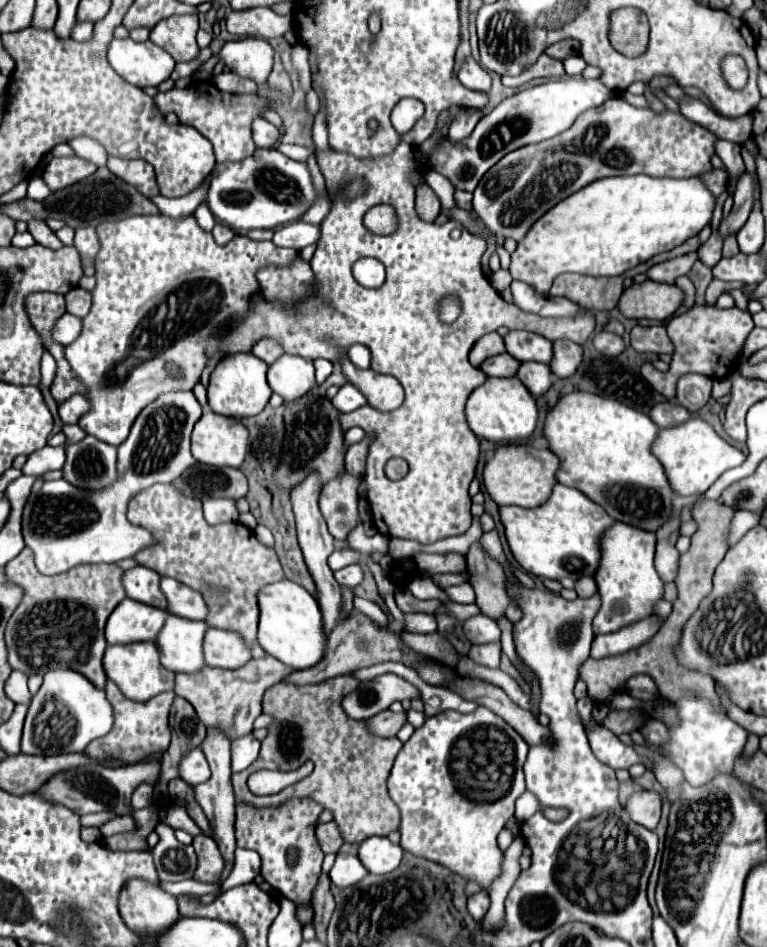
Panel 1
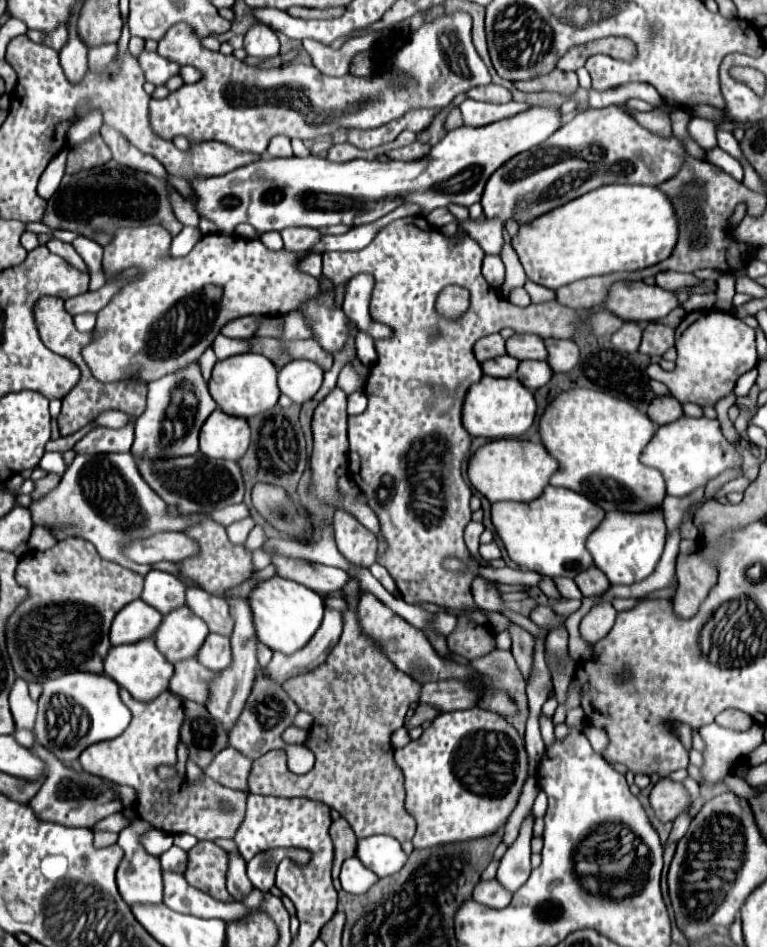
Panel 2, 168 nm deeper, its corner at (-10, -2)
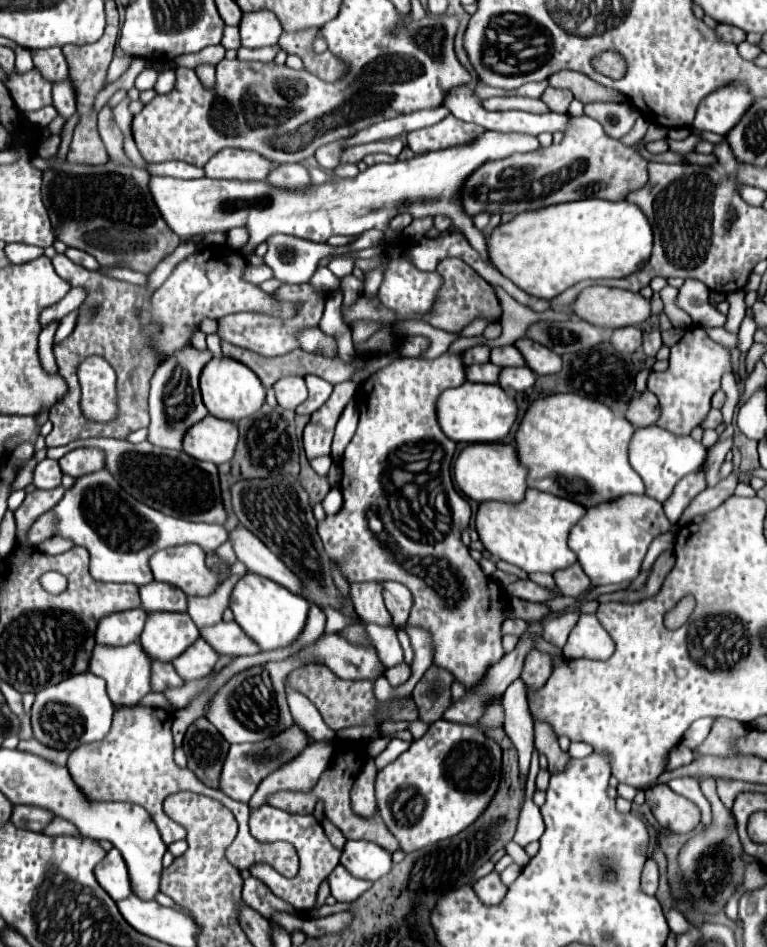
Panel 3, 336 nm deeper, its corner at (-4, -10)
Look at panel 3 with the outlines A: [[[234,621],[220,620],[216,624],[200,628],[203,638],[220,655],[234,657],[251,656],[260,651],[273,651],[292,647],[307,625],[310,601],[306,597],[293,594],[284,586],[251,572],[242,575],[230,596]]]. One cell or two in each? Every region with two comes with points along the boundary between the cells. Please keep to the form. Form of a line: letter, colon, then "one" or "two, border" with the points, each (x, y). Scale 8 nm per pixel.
A: two, border (234, 621), (247, 635), (260, 650)

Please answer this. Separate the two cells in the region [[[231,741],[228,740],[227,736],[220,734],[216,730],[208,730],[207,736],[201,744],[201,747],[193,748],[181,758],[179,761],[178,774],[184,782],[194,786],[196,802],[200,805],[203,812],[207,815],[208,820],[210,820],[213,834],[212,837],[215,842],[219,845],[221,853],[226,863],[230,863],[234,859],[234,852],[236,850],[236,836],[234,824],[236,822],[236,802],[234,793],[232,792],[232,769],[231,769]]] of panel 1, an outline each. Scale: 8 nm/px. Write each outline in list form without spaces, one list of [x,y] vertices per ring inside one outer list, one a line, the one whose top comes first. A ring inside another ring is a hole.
[[[208,730],[207,736],[201,744],[203,753],[210,766],[211,777],[207,782],[202,782],[198,786],[195,786],[196,802],[200,805],[203,812],[210,820],[213,834],[212,837],[219,845],[221,853],[226,863],[230,863],[234,859],[234,852],[236,850],[236,836],[234,824],[236,822],[236,802],[234,793],[232,792],[232,769],[231,769],[231,741],[227,736],[220,734],[216,730]]]
[[[201,747],[193,748],[179,761],[178,774],[190,786],[198,786],[211,777],[209,763]]]

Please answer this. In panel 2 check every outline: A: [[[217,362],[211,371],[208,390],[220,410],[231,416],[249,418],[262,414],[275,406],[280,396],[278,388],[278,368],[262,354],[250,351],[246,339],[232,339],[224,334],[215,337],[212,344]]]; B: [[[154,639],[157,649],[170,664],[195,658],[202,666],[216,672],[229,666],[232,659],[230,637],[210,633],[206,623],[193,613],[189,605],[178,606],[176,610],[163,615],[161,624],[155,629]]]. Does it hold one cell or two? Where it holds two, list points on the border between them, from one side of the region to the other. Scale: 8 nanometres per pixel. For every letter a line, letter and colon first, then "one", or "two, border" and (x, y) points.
A: two, border (249, 351), (236, 353), (218, 361)
B: two, border (209, 632), (196, 652), (195, 657)

